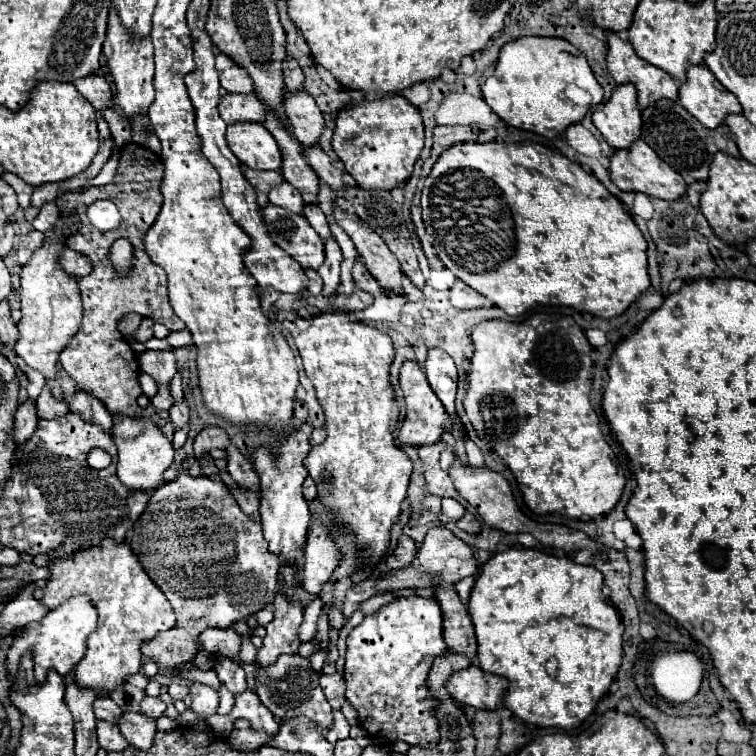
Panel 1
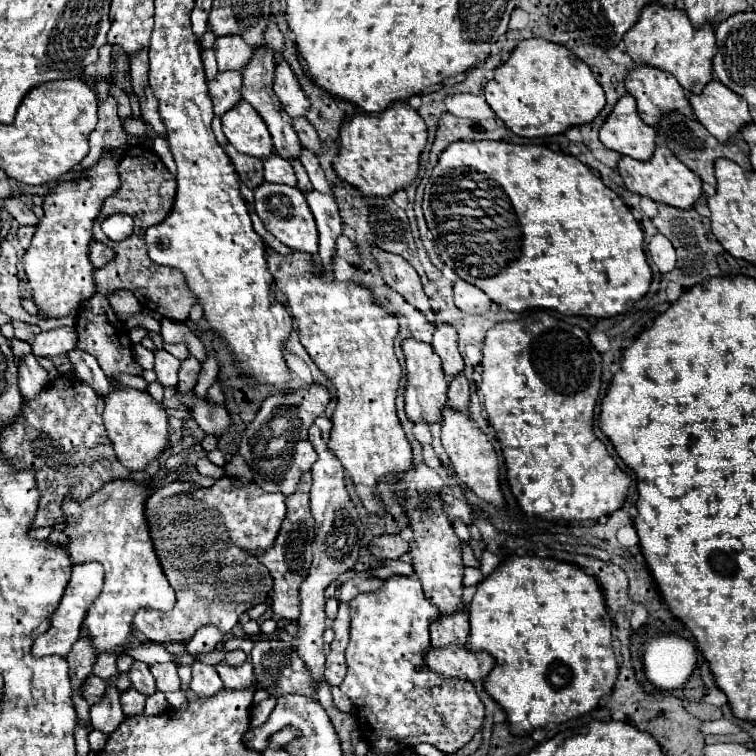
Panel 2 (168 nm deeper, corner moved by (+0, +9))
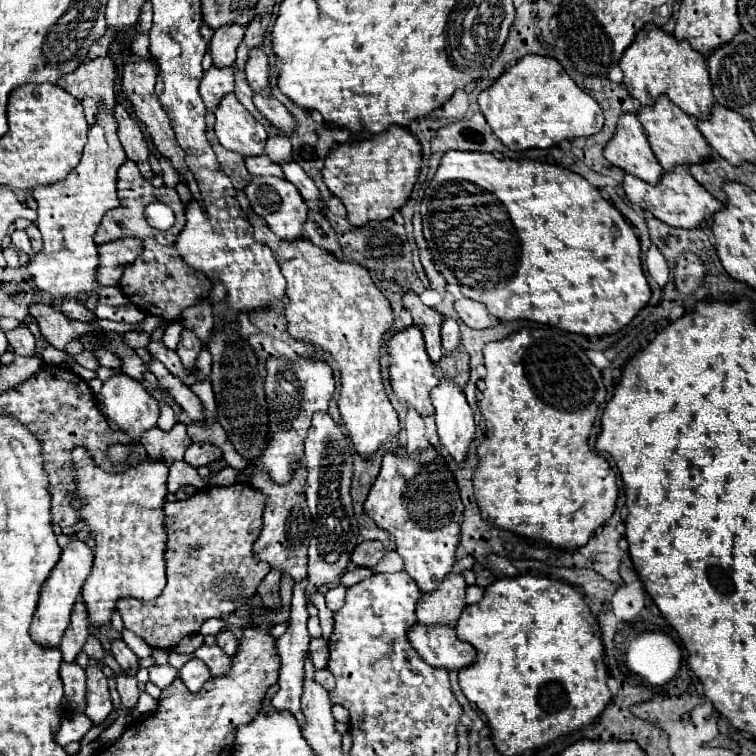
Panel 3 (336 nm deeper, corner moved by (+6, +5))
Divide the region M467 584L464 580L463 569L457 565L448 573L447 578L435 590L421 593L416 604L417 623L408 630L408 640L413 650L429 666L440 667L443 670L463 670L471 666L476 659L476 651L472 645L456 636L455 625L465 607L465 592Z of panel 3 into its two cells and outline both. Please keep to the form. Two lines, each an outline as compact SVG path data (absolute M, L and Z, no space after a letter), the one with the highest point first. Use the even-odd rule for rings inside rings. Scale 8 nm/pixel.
M457 565L435 590L421 593L416 604L417 622L425 626L455 626L465 607L467 584Z
M417 622L411 630L408 630L408 640L423 661L429 666L440 667L443 670L463 670L463 668L471 666L476 659L475 649L456 636L455 626L425 626Z

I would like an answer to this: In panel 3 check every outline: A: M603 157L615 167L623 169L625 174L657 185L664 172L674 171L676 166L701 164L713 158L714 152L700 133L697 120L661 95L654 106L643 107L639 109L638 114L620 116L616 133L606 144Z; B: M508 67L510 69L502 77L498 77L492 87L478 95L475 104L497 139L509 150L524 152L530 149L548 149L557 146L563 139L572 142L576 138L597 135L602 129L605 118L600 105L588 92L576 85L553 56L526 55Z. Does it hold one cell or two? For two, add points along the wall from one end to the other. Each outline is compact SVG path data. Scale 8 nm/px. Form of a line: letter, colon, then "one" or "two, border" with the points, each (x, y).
A: two, border (637, 114), (637, 120), (646, 132), (647, 141), (653, 155), (664, 171)
B: one

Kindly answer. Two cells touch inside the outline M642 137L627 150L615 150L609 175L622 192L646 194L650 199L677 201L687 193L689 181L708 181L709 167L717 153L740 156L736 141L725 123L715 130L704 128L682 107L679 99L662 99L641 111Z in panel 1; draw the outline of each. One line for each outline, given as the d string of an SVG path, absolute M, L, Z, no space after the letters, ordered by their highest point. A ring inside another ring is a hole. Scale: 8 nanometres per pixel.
M662 99L641 111L642 137L644 142L666 162L675 172L693 181L708 181L709 167L717 153L724 152L727 156L740 156L736 141L725 123L715 130L704 128L682 107L679 99Z
M639 139L627 150L615 150L609 158L609 175L612 183L622 192L646 194L650 199L677 201L683 199L687 193L689 180L675 172L658 153L654 152L644 139Z

